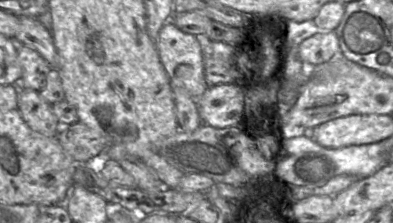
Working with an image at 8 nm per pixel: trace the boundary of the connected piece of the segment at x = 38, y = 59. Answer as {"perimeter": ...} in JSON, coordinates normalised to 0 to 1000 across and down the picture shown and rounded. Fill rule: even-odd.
{"perimeter":[[[48,206],[43,260],[56,305],[46,399],[99,408],[132,300],[97,233],[66,206]]]}

